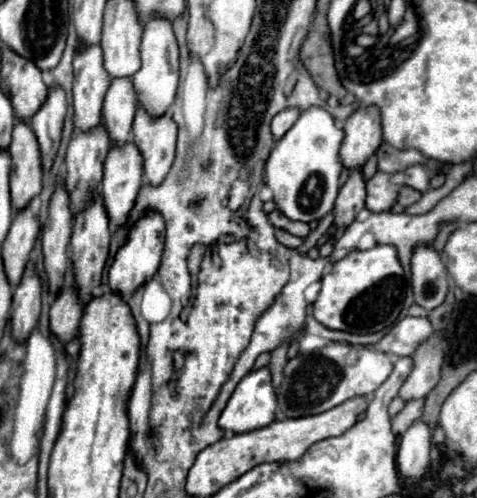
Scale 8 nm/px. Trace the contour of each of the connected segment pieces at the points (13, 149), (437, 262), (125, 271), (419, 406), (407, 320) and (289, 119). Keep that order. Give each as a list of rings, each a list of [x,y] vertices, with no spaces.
[[[17,120],[13,128],[13,142],[9,146],[11,154],[11,206],[25,208],[39,192],[43,180],[39,144],[29,124]]]
[[[421,246],[411,256],[411,286],[419,306],[427,312],[443,304],[449,290],[449,274],[433,246]]]
[[[147,212],[129,232],[129,238],[125,246],[117,252],[111,268],[109,268],[109,286],[111,292],[117,292],[121,298],[133,296],[137,288],[141,288],[145,282],[153,278],[161,264],[163,256],[163,242],[165,242],[165,222],[157,212]]]
[[[421,398],[421,400],[409,400],[405,404],[405,408],[393,418],[393,432],[395,434],[403,434],[415,420],[421,418],[421,414],[423,414],[423,402],[425,402],[425,398]]]
[[[405,316],[373,348],[381,350],[381,352],[393,352],[397,356],[411,356],[413,350],[425,338],[431,336],[431,332],[433,332],[433,326],[431,326],[429,318],[425,318],[425,316],[419,316],[419,318],[417,316]]]
[[[285,108],[285,112],[279,112],[273,122],[271,122],[271,132],[275,136],[275,140],[281,140],[281,136],[293,126],[293,120],[297,120],[297,116],[301,114],[299,108]]]

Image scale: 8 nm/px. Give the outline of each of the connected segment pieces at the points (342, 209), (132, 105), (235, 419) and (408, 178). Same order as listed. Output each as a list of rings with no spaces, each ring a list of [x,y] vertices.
[[[353,168],[349,174],[349,180],[345,182],[345,186],[339,190],[339,196],[335,200],[335,224],[337,226],[349,226],[357,212],[361,212],[365,208],[365,180],[363,180],[363,172],[361,168]]]
[[[115,78],[103,102],[103,124],[105,130],[109,132],[109,138],[117,146],[123,146],[131,140],[135,110],[137,110],[137,100],[131,78]]]
[[[269,368],[251,370],[235,388],[227,402],[219,426],[229,434],[251,432],[269,426],[275,420],[275,388]]]
[[[413,164],[413,166],[409,166],[409,168],[403,172],[403,176],[405,176],[405,184],[407,184],[407,186],[411,186],[411,188],[415,188],[415,190],[419,190],[419,192],[427,192],[427,190],[429,190],[429,180],[431,180],[431,176],[429,176],[429,172],[425,170],[423,164]]]

